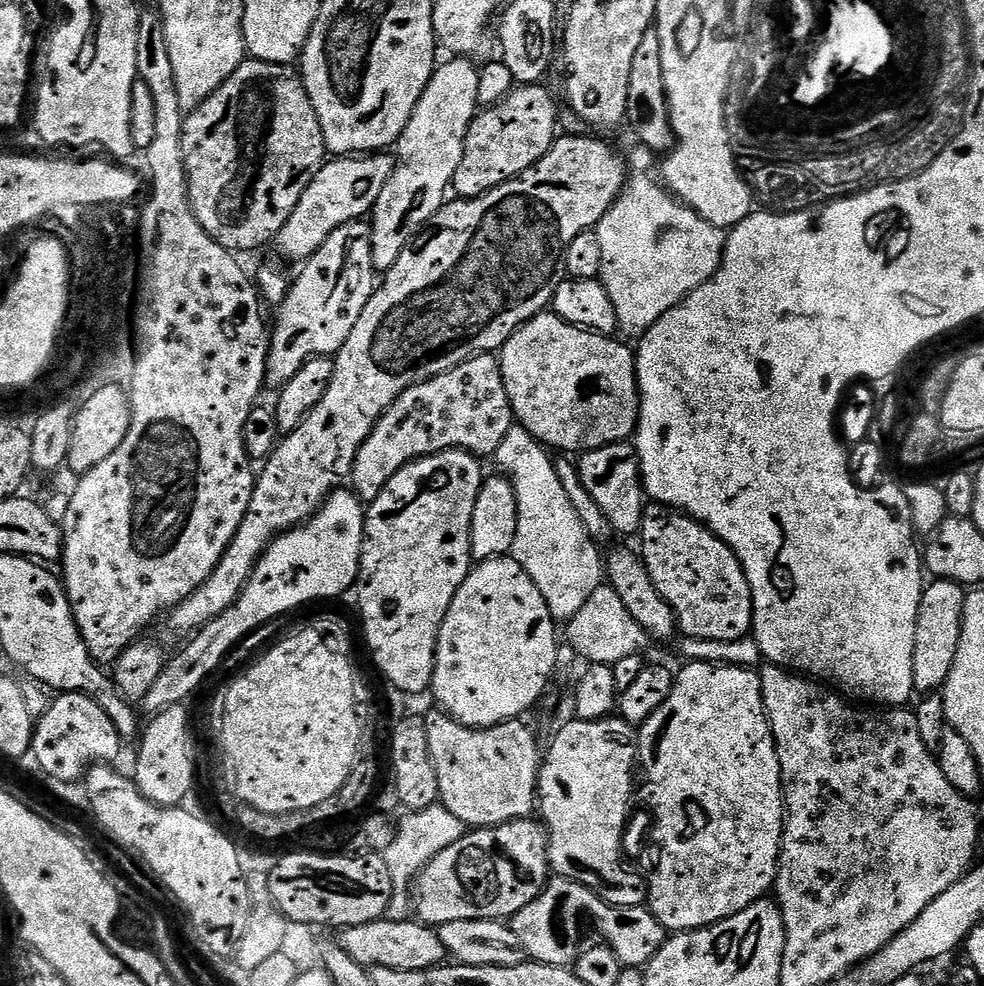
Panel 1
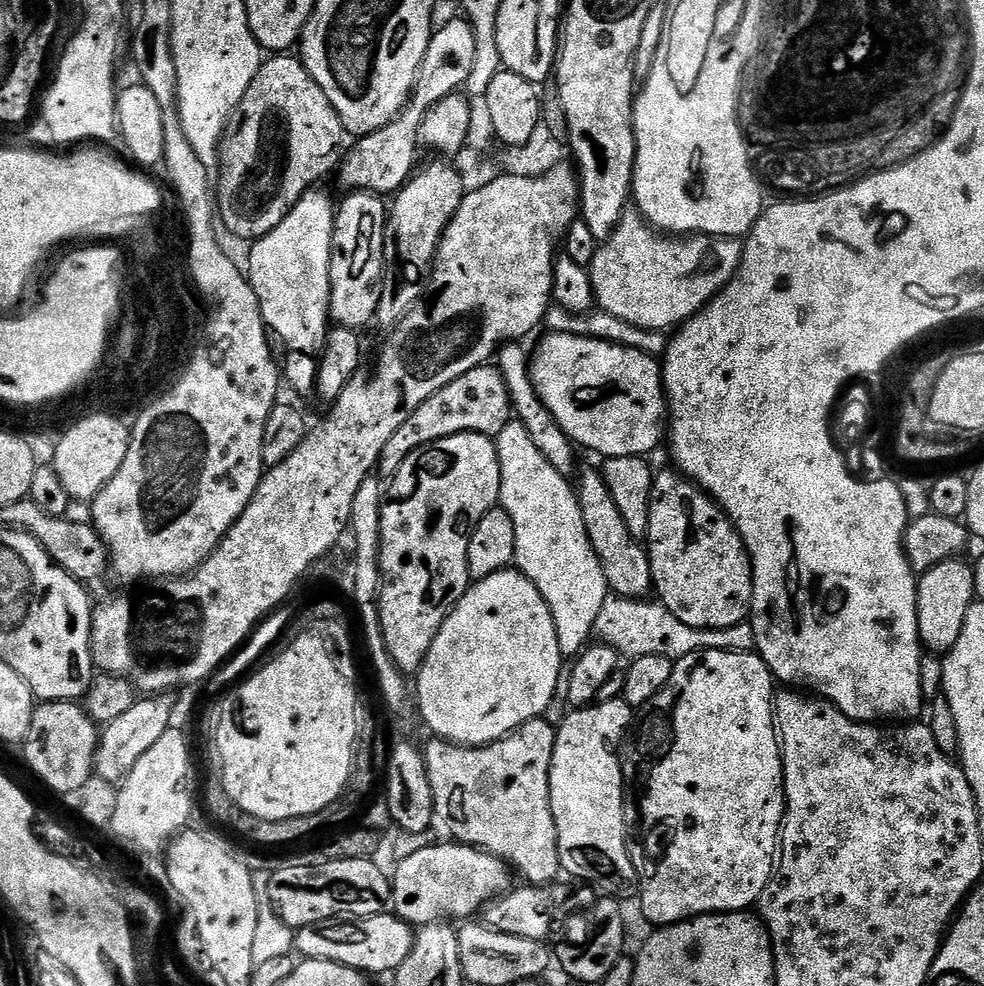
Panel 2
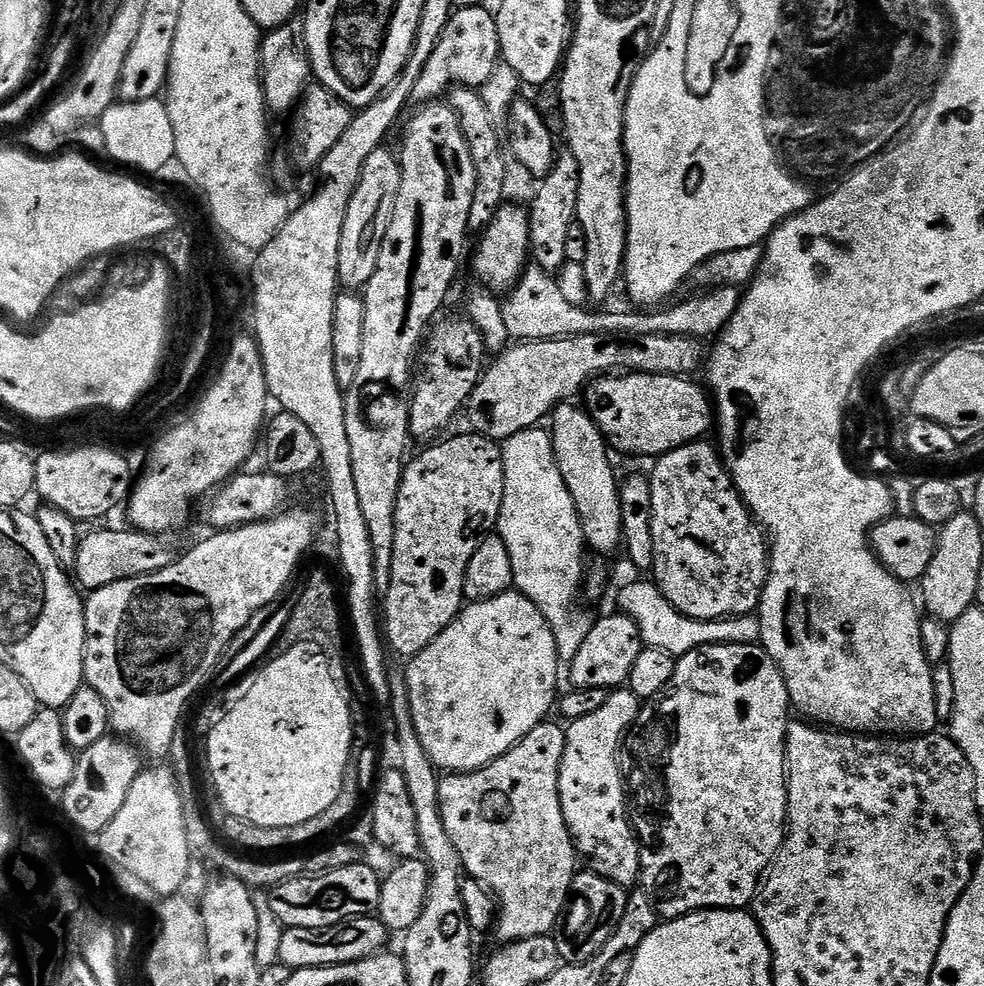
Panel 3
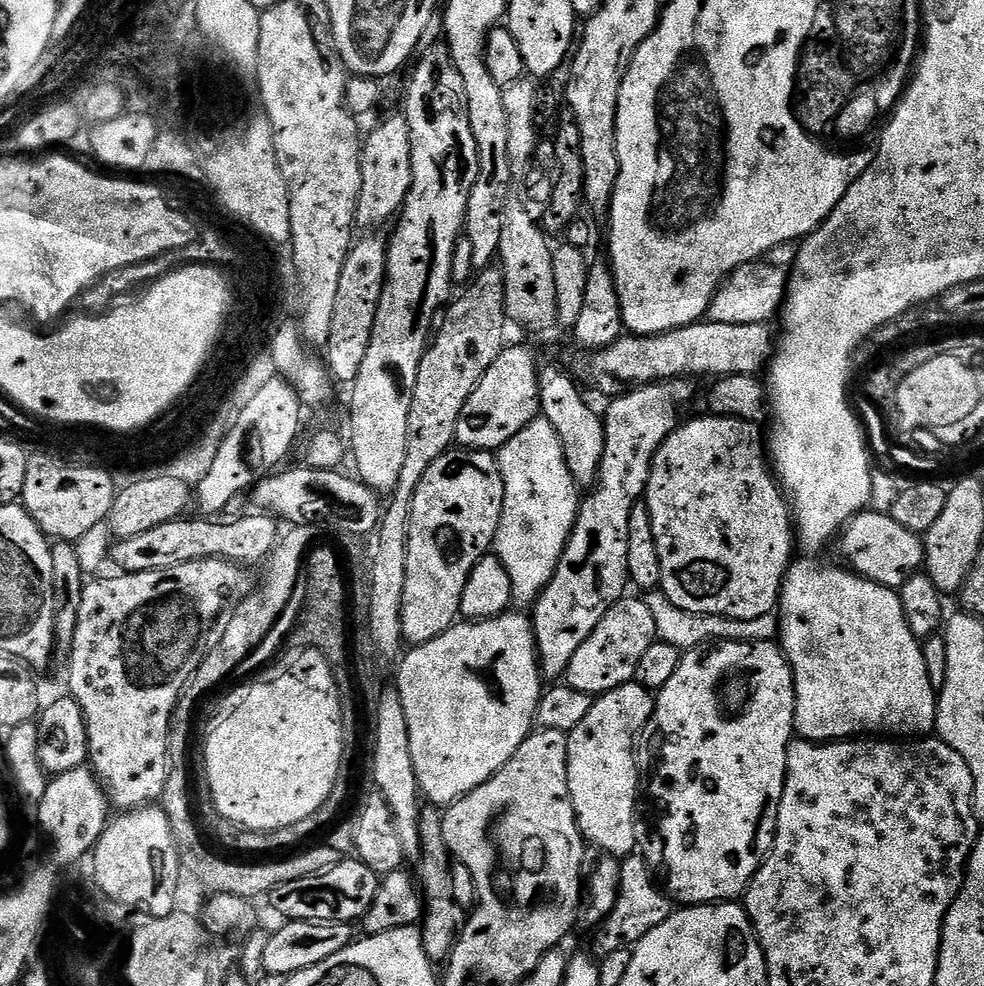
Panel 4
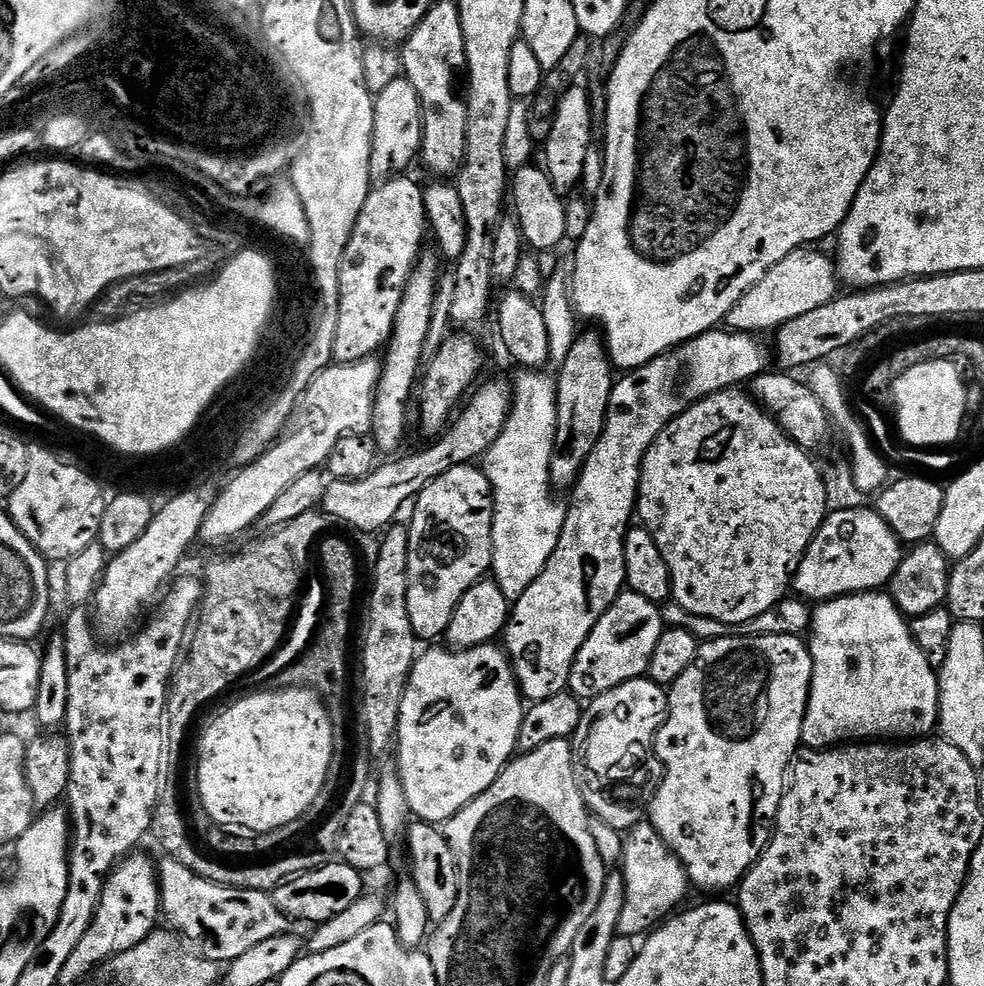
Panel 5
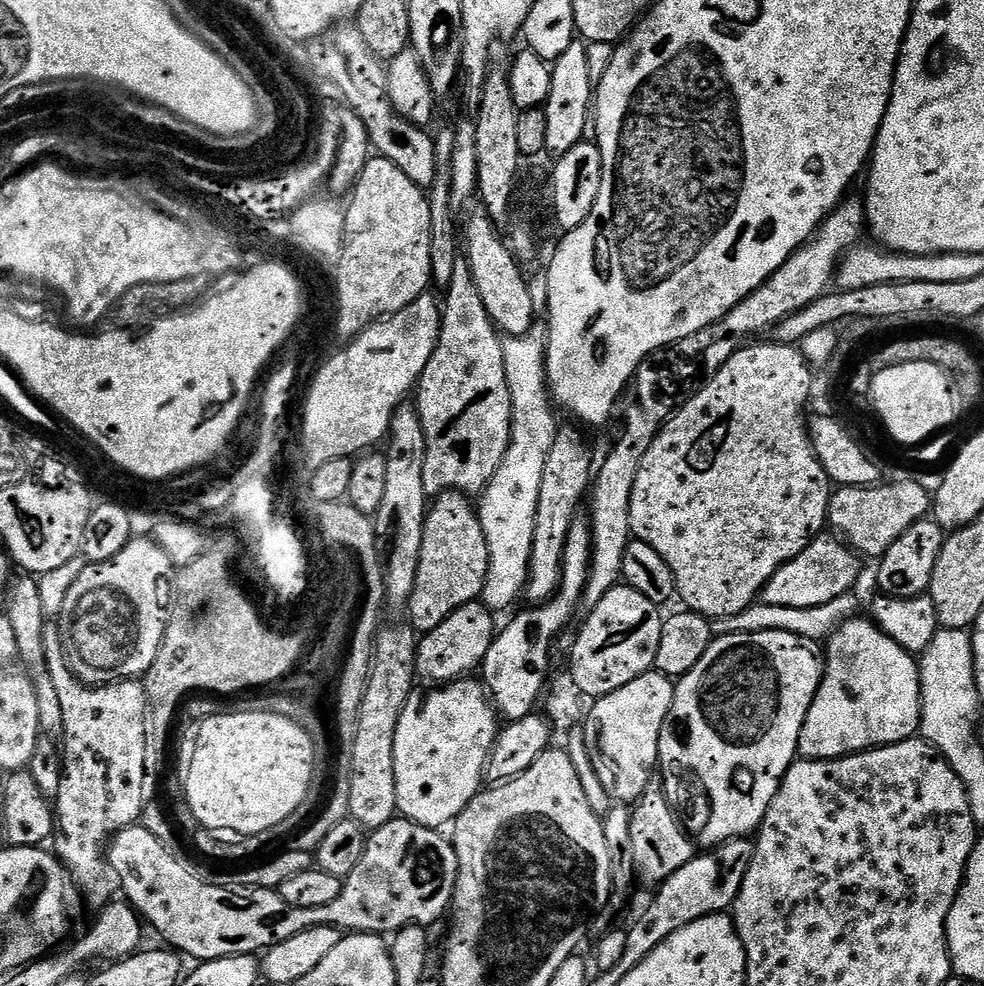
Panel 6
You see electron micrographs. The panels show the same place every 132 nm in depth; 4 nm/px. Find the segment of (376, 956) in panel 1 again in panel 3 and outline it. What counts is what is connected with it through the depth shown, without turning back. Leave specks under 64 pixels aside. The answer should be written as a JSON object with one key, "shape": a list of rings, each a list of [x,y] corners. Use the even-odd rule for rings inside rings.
{"shape":[[[375,915],[355,916],[338,922],[329,928],[284,928],[281,946],[278,949],[279,963],[293,970],[318,968],[329,964],[349,964],[377,955],[390,939],[390,933]]]}

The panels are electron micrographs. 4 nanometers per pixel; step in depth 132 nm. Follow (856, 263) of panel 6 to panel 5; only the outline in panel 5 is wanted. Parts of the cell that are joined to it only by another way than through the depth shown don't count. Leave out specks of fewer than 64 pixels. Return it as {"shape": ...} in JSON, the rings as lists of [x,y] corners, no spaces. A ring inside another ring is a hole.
{"shape":[[[805,246],[786,254],[782,262],[775,264],[753,288],[738,298],[728,315],[727,327],[733,332],[771,333],[780,325],[802,318],[802,314],[810,314],[810,310],[818,310],[818,306],[826,306],[826,302],[836,299],[838,277],[833,257],[816,251],[820,250]]]}

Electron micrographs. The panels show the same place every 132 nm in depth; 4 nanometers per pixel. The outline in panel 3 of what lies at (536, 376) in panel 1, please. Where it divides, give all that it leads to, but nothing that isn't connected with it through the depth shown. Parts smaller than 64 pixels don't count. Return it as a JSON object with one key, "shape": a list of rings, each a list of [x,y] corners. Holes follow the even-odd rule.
{"shape":[[[625,372],[597,376],[582,393],[583,407],[594,418],[609,449],[628,456],[659,458],[707,437],[714,428],[714,405],[709,393],[688,376]]]}

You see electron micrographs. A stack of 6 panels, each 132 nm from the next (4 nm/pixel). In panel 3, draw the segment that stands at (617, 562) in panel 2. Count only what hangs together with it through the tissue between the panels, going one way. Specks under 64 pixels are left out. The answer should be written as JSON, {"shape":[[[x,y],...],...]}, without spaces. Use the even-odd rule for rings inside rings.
{"shape":[[[565,402],[557,404],[552,409],[550,417],[550,431],[554,458],[558,470],[562,474],[562,482],[566,482],[566,490],[570,490],[570,498],[574,498],[574,510],[578,510],[578,518],[582,526],[584,543],[600,556],[612,556],[621,551],[624,542],[622,530],[622,502],[620,501],[620,480],[616,476],[616,468],[612,465],[608,441],[594,422],[594,418],[579,403]]]}

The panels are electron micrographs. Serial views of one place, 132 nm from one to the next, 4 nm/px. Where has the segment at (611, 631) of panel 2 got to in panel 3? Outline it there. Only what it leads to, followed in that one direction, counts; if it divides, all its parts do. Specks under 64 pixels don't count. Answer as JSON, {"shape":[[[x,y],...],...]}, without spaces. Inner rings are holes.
{"shape":[[[636,580],[621,590],[619,611],[634,618],[634,626],[638,626],[640,639],[647,647],[666,650],[677,658],[707,644],[754,644],[760,639],[759,615],[733,616],[723,620],[695,620],[678,611],[655,583],[648,581],[647,584],[644,580]]]}

